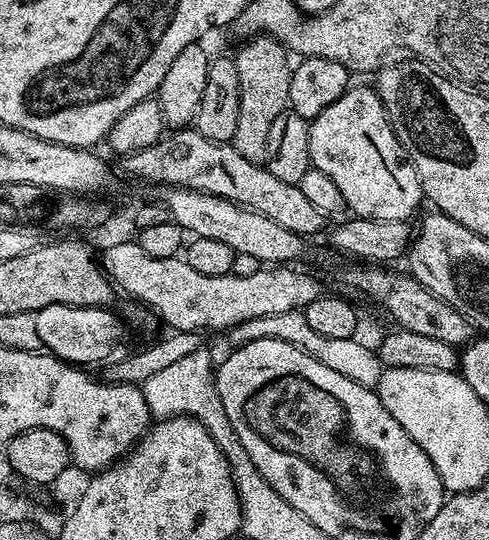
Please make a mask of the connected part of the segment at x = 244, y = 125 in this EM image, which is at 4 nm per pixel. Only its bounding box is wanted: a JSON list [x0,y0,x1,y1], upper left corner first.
[231,40,293,166]

